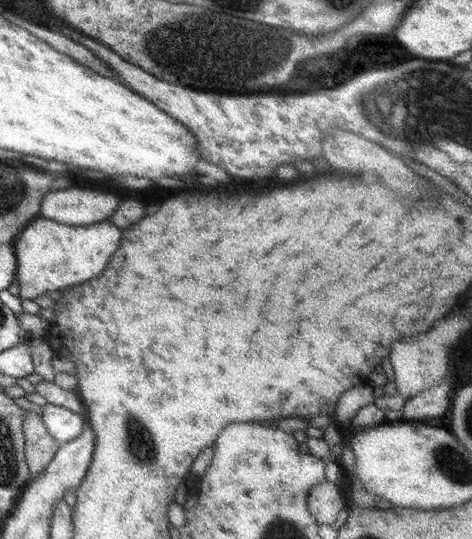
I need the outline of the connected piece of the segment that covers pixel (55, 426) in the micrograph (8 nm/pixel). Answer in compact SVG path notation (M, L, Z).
M50 403L43 407L41 419L50 436L60 445L78 438L87 425L84 415Z

